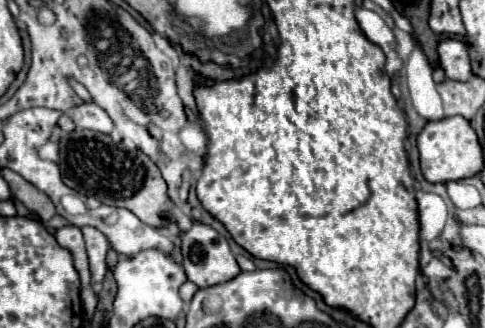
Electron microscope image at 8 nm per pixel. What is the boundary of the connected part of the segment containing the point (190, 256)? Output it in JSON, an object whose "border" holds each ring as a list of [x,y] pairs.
{"border":[[[194,222],[190,230],[182,232],[182,236],[180,236],[180,252],[182,252],[184,272],[186,272],[188,280],[194,282],[198,288],[208,288],[208,286],[214,286],[214,284],[228,282],[230,278],[234,278],[240,272],[240,268],[236,264],[236,258],[230,252],[230,246],[228,246],[226,238],[222,238],[208,224]]]}

